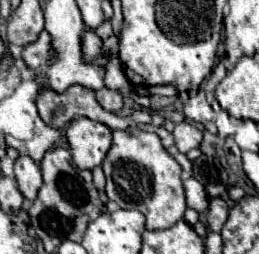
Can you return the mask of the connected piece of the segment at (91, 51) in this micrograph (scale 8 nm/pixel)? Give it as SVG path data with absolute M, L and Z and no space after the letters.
M86 30L84 34L84 60L94 60L96 56L102 56L102 40L96 36L94 30Z

